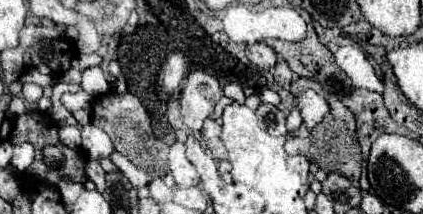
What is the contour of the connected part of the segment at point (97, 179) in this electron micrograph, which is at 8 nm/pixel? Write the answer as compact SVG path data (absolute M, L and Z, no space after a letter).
M88 161L86 163L86 175L88 175L88 179L92 179L94 183L96 183L96 189L98 191L104 191L106 189L106 183L104 183L104 177L106 177L106 173L104 173L104 169L100 167L100 163L98 161Z

